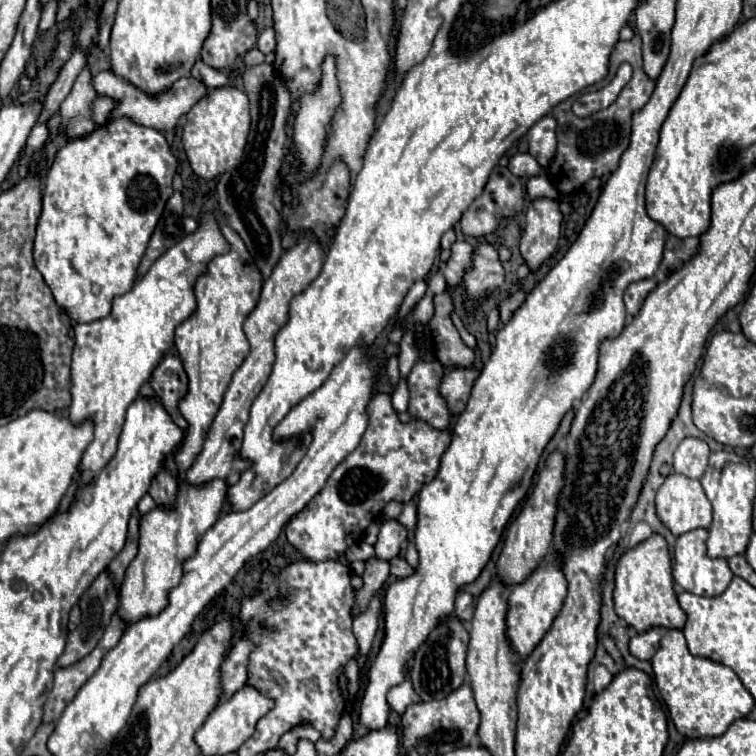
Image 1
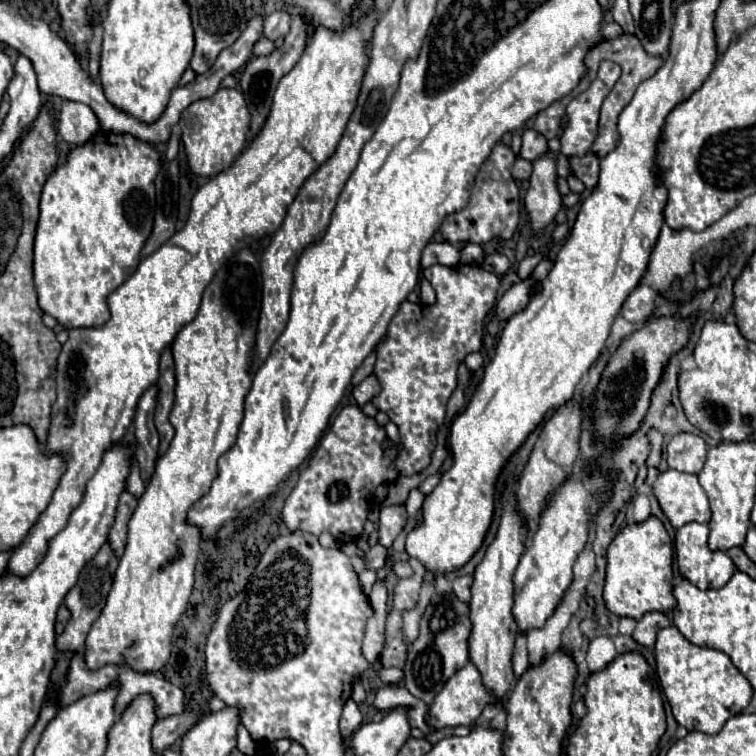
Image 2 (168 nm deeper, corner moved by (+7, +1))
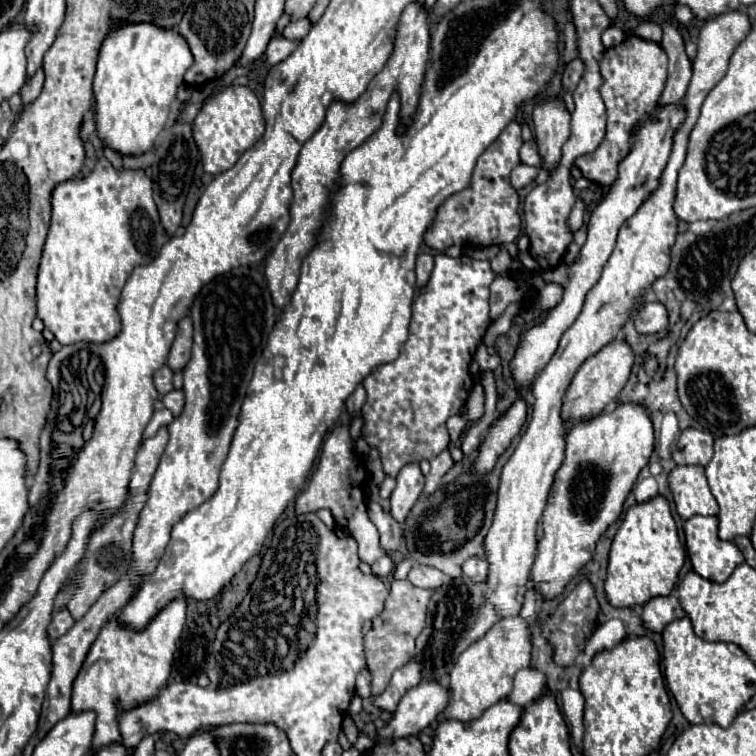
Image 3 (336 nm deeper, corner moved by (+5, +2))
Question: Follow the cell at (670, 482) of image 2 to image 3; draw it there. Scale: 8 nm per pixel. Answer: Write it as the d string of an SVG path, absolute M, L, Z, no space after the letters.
M675 466L669 472L669 488L681 520L695 514L715 516L719 512L701 466Z

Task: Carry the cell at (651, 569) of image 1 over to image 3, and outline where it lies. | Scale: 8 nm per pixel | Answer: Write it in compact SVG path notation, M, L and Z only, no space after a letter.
M665 498L635 504L627 510L617 534L613 536L605 594L615 608L645 606L651 598L669 596L677 584L677 574L685 562L685 548L679 542L677 526Z

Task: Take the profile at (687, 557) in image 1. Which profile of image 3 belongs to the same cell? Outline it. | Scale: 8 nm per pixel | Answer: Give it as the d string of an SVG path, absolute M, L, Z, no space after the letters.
M693 516L683 524L683 532L693 570L705 580L723 584L745 562L733 542L719 540L717 516Z

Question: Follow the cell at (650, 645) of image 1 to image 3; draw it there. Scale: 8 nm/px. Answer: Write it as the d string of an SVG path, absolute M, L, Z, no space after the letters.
M671 594L671 596L657 596L653 600L649 600L643 606L643 626L655 634L659 634L669 622L683 618L683 610L679 606L679 600Z

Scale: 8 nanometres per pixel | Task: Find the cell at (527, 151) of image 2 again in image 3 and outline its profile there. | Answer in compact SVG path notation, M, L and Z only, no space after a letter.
M531 140L531 142L525 142L523 146L521 146L521 162L523 164L529 164L529 166L541 166L541 158L539 158L539 154L537 154L537 146L535 146L535 142Z

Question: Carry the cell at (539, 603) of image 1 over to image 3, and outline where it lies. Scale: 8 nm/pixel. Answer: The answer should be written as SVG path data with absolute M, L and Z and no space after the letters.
M639 404L611 406L597 418L573 426L565 442L565 458L543 510L543 536L531 568L533 588L543 600L557 598L581 566L593 558L597 540L619 518L637 474L647 466L655 448L653 424Z

